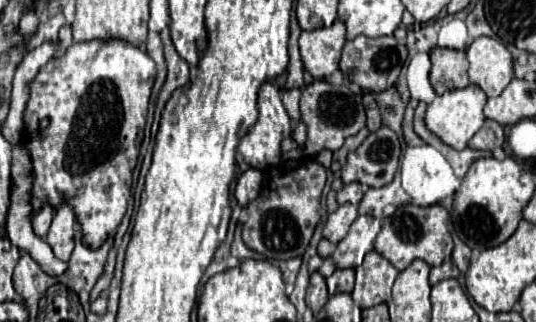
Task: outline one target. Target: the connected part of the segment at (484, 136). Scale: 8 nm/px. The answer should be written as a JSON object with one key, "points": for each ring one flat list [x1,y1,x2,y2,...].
{"points":[[485,120,485,126,471,138,469,148,475,150,493,150,495,146,505,142,505,130,491,120]]}

